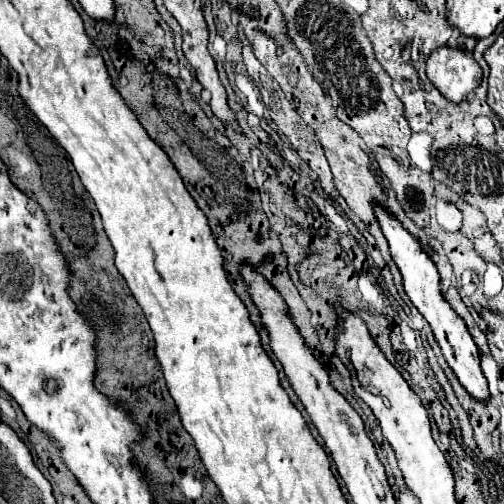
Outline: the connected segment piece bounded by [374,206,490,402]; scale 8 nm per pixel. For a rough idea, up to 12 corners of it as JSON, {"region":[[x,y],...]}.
{"region":[[376,218],[448,366],[474,400],[490,398],[480,350],[444,300],[434,262],[396,218]]}

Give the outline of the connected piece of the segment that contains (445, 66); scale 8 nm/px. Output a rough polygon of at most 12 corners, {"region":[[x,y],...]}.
{"region":[[448,46],[430,54],[426,74],[460,104],[482,82],[472,54]]}

